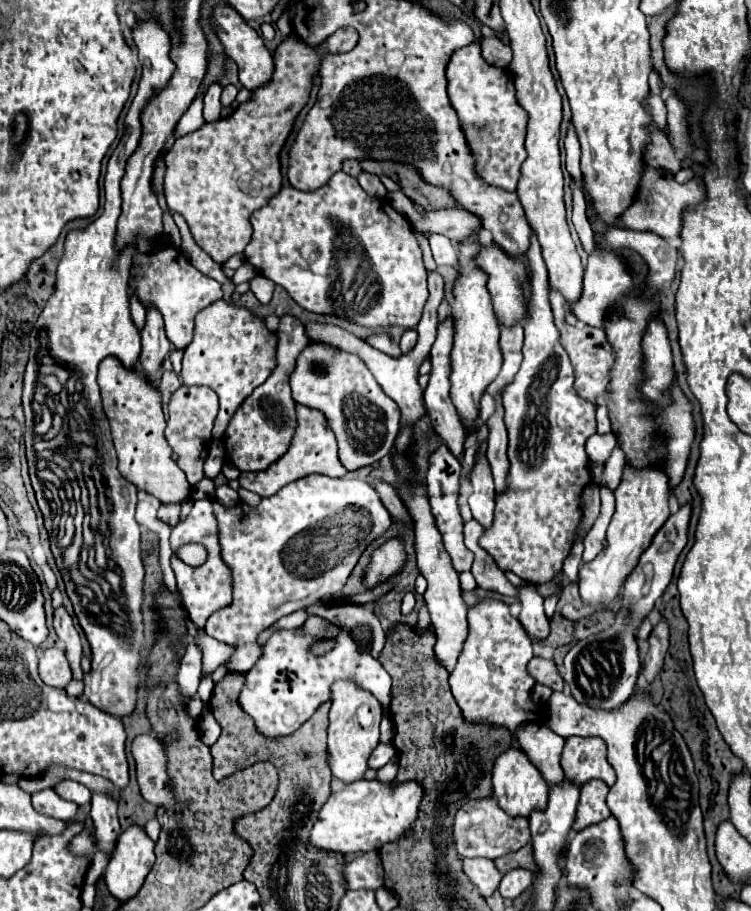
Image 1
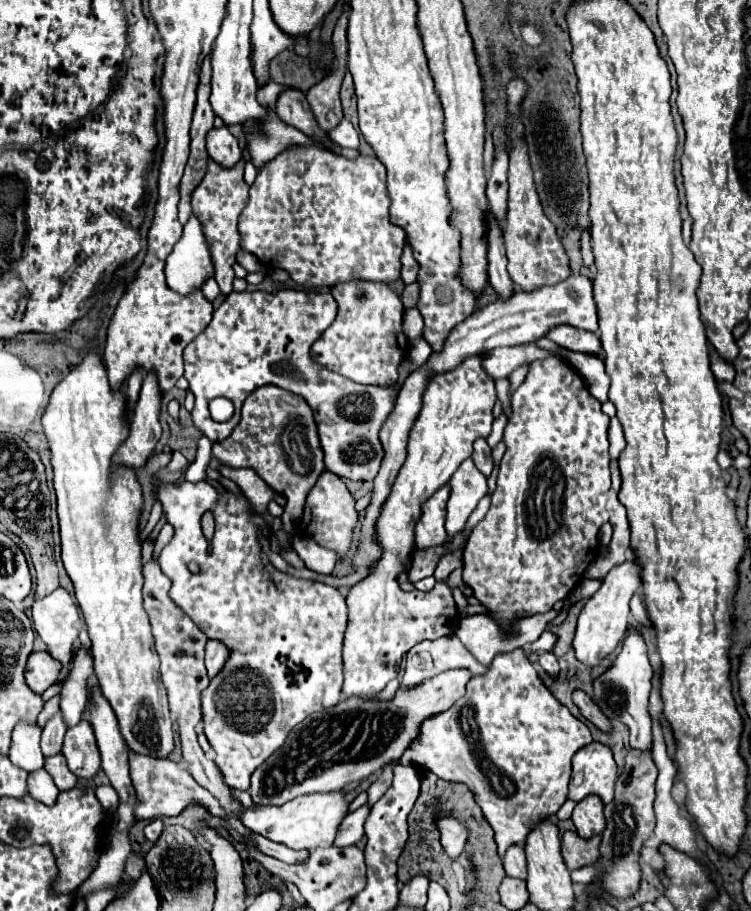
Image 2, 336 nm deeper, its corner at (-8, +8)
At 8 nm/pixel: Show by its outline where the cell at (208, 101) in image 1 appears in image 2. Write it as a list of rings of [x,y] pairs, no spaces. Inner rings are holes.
[[[212,126],[212,130],[208,132],[208,140],[206,140],[206,150],[210,154],[212,160],[216,160],[218,164],[230,168],[236,164],[236,160],[240,160],[240,144],[238,140],[232,136],[232,132],[228,130],[228,126]]]

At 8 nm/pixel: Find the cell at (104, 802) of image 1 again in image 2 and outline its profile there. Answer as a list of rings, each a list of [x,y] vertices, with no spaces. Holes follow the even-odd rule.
[[[82,718],[82,722],[74,728],[68,728],[64,736],[62,754],[66,756],[70,770],[78,778],[94,778],[102,770],[92,724],[88,724],[86,718]]]

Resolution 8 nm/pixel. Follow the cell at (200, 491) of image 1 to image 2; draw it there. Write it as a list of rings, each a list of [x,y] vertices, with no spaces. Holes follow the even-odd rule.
[[[256,388],[242,406],[240,424],[226,440],[212,444],[212,456],[224,466],[254,468],[274,492],[286,496],[288,502],[282,514],[284,528],[276,536],[280,540],[280,548],[288,548],[288,536],[296,534],[296,524],[302,516],[306,494],[324,472],[324,456],[318,440],[314,412],[308,402],[284,388]]]

